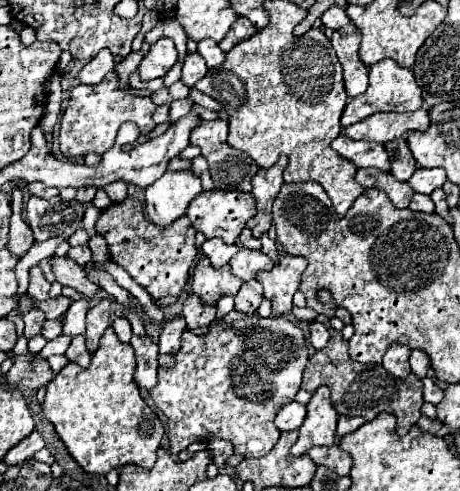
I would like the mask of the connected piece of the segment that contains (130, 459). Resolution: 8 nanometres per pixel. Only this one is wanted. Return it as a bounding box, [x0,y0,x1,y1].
[42,329,164,475]

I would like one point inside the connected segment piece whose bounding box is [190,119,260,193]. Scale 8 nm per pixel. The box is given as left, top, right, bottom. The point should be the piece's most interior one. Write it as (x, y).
(231, 169)

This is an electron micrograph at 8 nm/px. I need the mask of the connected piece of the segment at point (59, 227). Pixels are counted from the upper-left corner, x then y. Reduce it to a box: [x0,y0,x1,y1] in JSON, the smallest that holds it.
[26,197,84,241]

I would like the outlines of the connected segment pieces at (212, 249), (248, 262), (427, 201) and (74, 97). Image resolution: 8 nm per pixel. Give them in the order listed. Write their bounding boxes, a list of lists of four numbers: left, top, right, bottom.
[[202,239,240,269],[230,247,274,281],[410,195,434,213],[58,71,156,157]]

